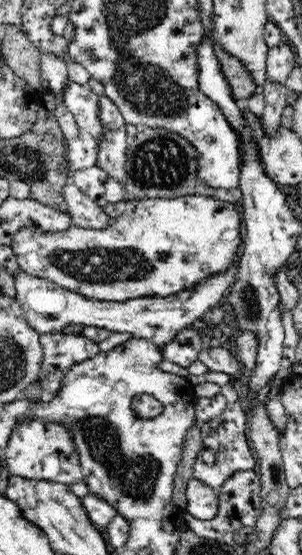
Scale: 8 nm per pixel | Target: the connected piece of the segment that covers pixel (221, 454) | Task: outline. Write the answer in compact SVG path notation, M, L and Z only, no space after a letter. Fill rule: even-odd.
M231 381L222 388L221 394L227 399L227 409L211 421L197 421L195 424L200 428L202 443L195 459L193 476L213 489L219 489L227 479L231 479L231 475L238 474L239 471L253 471L258 465L245 436L249 415L243 411L238 401L239 395Z

